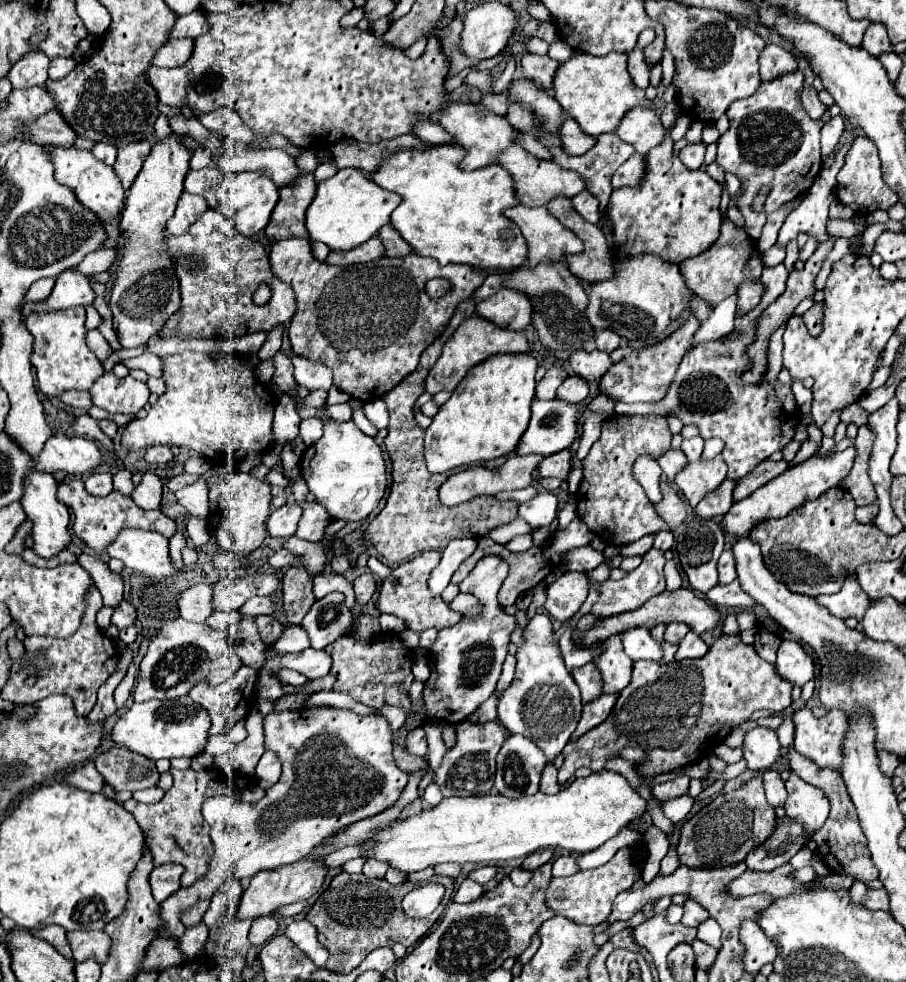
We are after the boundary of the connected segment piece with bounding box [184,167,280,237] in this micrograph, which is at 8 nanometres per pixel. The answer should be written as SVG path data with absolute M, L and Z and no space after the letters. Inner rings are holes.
M206 167L200 171L190 171L184 181L184 189L188 193L202 195L210 209L218 209L222 215L226 215L230 221L234 221L236 229L244 235L256 235L262 231L268 221L270 213L278 203L278 187L264 175L258 173L224 173L216 167Z

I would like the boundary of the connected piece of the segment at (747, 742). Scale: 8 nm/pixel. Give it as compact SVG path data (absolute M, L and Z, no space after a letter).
M768 727L750 729L744 737L744 759L748 761L748 769L752 771L766 771L770 769L780 757L780 741L776 741L776 731Z

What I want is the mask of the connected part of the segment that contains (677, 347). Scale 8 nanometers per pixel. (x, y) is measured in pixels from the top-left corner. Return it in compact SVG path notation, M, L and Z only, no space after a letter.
M692 315L686 325L682 325L676 333L672 333L666 341L654 345L654 347L646 347L640 351L632 351L630 355L626 355L620 363L614 363L612 369L600 379L600 393L616 399L616 401L624 401L624 403L640 403L640 401L660 401L666 395L666 389L688 349L688 345L692 343L692 333L696 333L696 329L700 327L698 319Z

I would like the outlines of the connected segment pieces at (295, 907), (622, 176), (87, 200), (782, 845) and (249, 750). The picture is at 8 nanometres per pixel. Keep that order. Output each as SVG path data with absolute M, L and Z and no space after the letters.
M298 901L298 903L284 905L284 907L276 909L274 913L276 913L276 915L280 915L280 917L294 917L294 915L298 915L300 911L304 911L304 907L306 907L306 901Z
M634 153L612 175L612 187L636 187L640 185L640 181L644 181L644 173L646 173L646 161L640 153Z
M46 145L44 151L48 153L52 165L54 165L54 177L60 185L66 185L66 187L72 187L76 191L76 197L80 199L80 203L94 211L100 221L108 223L124 205L124 189L120 185L120 179L116 177L114 169L104 165L104 161L92 157L90 151L84 151L84 149L76 149L76 147L52 147L52 145Z
M788 817L784 821L778 821L776 831L764 845L756 847L754 853L746 857L746 865L750 871L772 871L792 859L800 849L804 847L802 839L802 827L796 821L790 821Z
M254 711L246 717L246 729L248 729L248 737L238 743L228 755L230 755L230 769L238 771L242 775L254 777L254 767L258 763L258 759L264 753L264 733L262 733L262 721L264 717Z

